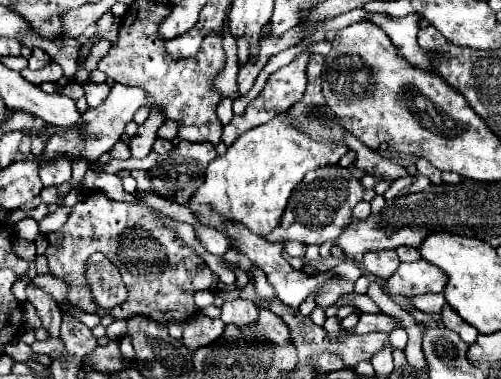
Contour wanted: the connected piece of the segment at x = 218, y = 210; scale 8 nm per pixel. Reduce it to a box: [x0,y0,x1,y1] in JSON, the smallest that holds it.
[189,114,349,234]

